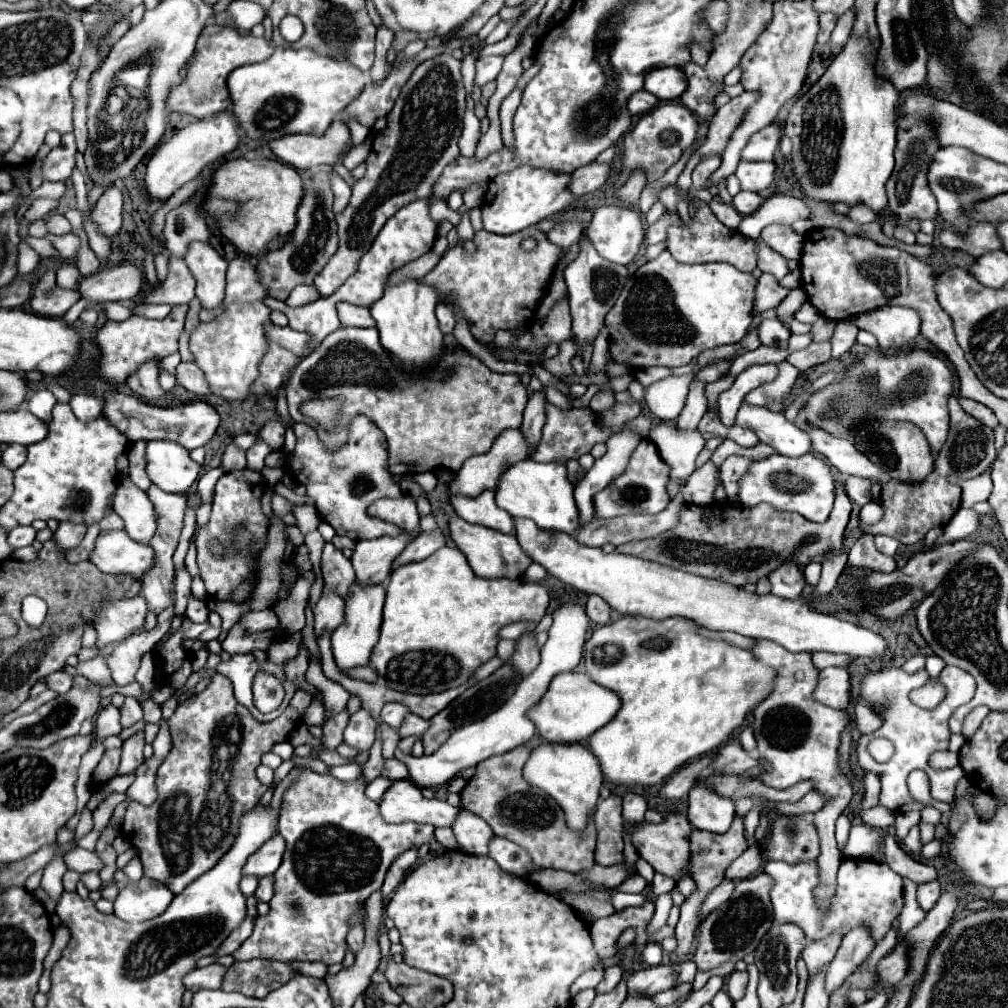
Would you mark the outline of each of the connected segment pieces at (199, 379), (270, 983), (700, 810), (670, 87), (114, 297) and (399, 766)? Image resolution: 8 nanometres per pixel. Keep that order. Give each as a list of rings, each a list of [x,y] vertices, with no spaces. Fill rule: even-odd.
[[[180,363],[176,371],[176,379],[184,389],[196,393],[198,397],[210,395],[210,385],[206,383],[206,375],[202,375],[196,363]]]
[[[236,961],[224,975],[222,991],[238,991],[248,997],[266,997],[270,991],[288,983],[296,973],[298,971],[290,965],[290,961]]]
[[[704,785],[692,787],[688,793],[688,819],[694,829],[724,833],[734,819],[734,803]]]
[[[666,67],[666,69],[654,69],[650,75],[646,75],[644,89],[656,95],[662,101],[678,99],[686,91],[686,75],[678,67]]]
[[[118,263],[82,277],[78,291],[90,301],[126,301],[134,299],[144,285],[144,273],[134,263]]]
[[[386,759],[386,761],[384,761],[384,771],[382,771],[382,775],[386,775],[386,777],[392,779],[392,781],[396,781],[396,779],[406,779],[406,777],[408,777],[408,769],[406,769],[406,765],[404,765],[402,761],[398,761],[398,759]]]

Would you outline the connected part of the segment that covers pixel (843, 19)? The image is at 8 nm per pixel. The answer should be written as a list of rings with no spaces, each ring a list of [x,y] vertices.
[[[850,9],[846,15],[840,15],[838,19],[838,25],[830,37],[830,43],[834,45],[844,45],[852,33],[852,27],[854,27],[854,19],[856,19],[856,11]]]

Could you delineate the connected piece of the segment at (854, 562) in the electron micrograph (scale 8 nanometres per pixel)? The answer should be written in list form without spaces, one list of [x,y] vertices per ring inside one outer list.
[[[860,537],[848,555],[846,569],[870,569],[870,571],[880,571],[880,573],[892,573],[896,567],[894,559],[887,555],[882,555],[874,547],[874,537]]]

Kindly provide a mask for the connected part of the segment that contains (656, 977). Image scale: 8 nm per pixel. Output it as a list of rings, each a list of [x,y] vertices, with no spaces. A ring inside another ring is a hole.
[[[686,961],[680,965],[660,963],[656,967],[644,967],[640,971],[630,973],[628,991],[630,993],[644,993],[644,995],[652,997],[652,995],[672,989],[680,983],[692,983],[694,975],[696,975],[694,961]]]

